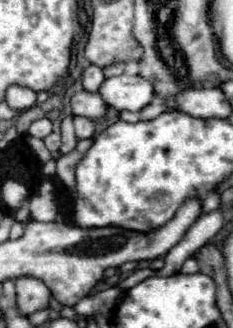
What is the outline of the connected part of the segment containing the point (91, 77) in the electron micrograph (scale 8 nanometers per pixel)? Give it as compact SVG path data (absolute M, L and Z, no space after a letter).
M89 65L85 71L83 71L83 89L95 93L101 83L103 83L103 69L99 65Z

